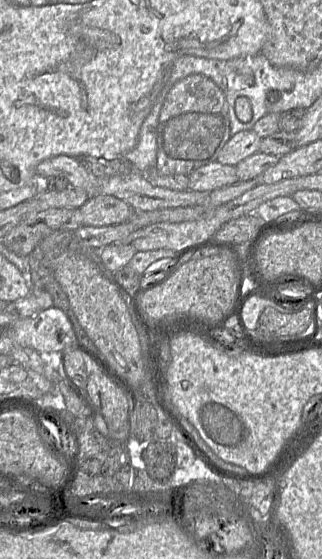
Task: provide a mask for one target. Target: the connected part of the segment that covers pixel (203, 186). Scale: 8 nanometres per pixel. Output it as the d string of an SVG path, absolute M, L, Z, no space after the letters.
M213 162L191 172L188 176L188 190L211 192L239 182L235 166Z

